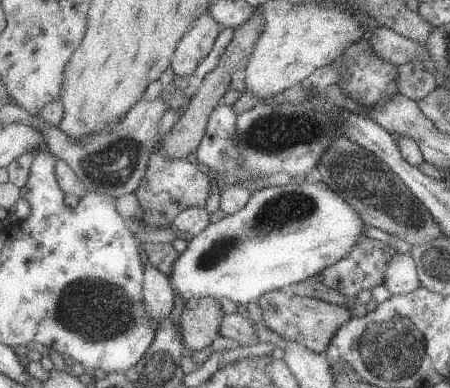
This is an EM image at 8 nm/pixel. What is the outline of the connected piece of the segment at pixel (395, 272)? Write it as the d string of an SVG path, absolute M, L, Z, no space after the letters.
M410 252L395 253L395 257L387 263L387 271L383 275L383 285L392 296L411 293L421 286Z

